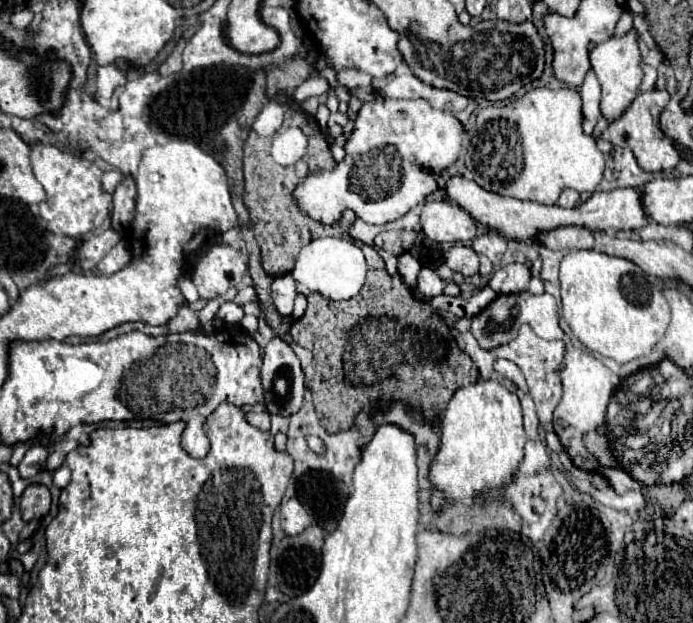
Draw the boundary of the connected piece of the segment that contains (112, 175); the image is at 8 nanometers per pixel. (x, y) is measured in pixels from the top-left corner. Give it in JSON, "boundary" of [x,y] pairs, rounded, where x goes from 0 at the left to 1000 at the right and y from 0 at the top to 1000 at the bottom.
{"boundary":[[[170,273],[153,276],[153,279],[147,283],[147,305],[150,305],[150,308],[156,308],[156,311],[162,311],[162,308],[165,308],[165,302],[173,295],[173,289],[176,289],[176,279],[173,279]]]}

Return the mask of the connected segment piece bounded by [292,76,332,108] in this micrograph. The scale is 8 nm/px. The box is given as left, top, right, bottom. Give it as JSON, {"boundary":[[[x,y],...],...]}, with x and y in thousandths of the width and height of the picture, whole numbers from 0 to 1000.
{"boundary":[[[447,122],[442,132],[436,132],[436,135],[427,141],[424,157],[427,157],[430,164],[424,164],[421,173],[433,170],[436,161],[444,161],[444,157],[450,157],[450,154],[465,154],[465,151],[470,151],[470,148],[476,148],[476,144],[479,144],[479,138],[473,135],[470,125],[465,125],[465,122]]]}

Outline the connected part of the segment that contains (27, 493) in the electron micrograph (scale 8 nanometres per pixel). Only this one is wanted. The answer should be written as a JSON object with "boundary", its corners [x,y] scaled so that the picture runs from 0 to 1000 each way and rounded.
{"boundary":[[[61,777],[40,780],[29,799],[29,819],[32,819],[35,838],[43,838],[46,831],[61,831],[63,825],[69,825],[72,806],[75,806],[75,796],[66,780]]]}

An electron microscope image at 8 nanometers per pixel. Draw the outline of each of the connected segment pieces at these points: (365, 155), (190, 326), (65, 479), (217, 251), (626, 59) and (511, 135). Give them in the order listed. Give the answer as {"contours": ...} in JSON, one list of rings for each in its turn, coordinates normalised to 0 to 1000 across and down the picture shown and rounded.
{"contours":[[[[540,144],[540,148],[545,151],[545,157],[543,157],[543,161],[537,161],[537,164],[525,164],[525,167],[522,167],[522,173],[517,177],[514,199],[511,199],[511,212],[505,215],[505,222],[499,225],[499,234],[496,234],[496,241],[499,241],[499,254],[496,254],[494,260],[488,260],[482,273],[447,279],[434,297],[426,302],[423,308],[430,332],[433,332],[440,343],[447,347],[455,355],[478,361],[489,353],[496,337],[502,335],[511,337],[511,340],[514,340],[514,347],[517,347],[519,353],[525,353],[528,360],[557,360],[557,356],[574,353],[574,350],[577,350],[577,347],[583,347],[592,334],[597,334],[597,331],[603,331],[603,327],[609,327],[609,324],[615,321],[615,315],[620,315],[623,308],[629,308],[635,279],[638,279],[646,266],[652,266],[652,263],[661,257],[664,238],[667,238],[667,215],[670,215],[670,202],[667,202],[667,196],[664,196],[655,183],[649,183],[649,180],[638,180],[638,177],[623,173],[623,170],[620,170],[620,164],[618,164],[618,161],[612,161],[612,157],[600,157],[600,161],[563,161],[563,157],[557,157],[548,144]]],[[[263,491],[254,504],[254,510],[248,510],[240,523],[214,523],[205,517],[190,517],[190,520],[176,520],[170,526],[162,530],[162,539],[170,536],[182,536],[188,530],[205,530],[214,539],[240,539],[240,536],[260,536],[260,533],[291,533],[291,520],[286,514],[286,504],[277,501],[271,491]]],[[[89,745],[89,748],[78,758],[78,777],[81,777],[84,783],[95,783],[98,774],[101,774],[101,751],[98,751],[95,745]]],[[[326,392],[306,395],[283,424],[277,453],[294,482],[320,475],[329,462],[343,459],[358,427],[349,408]]],[[[909,48],[898,61],[880,61],[869,71],[863,71],[851,83],[851,103],[854,103],[854,112],[860,116],[866,138],[869,138],[866,180],[877,196],[883,196],[903,180],[903,173],[918,157],[921,138],[926,132],[926,93],[924,93],[924,80],[921,80],[921,71],[918,71],[918,51]]],[[[771,141],[745,164],[693,177],[687,186],[687,218],[681,234],[681,286],[687,295],[722,315],[768,321],[788,331],[802,327],[814,302],[857,308],[872,276],[872,247],[863,241],[860,225],[840,212],[840,161],[837,148],[825,141]]]]}

